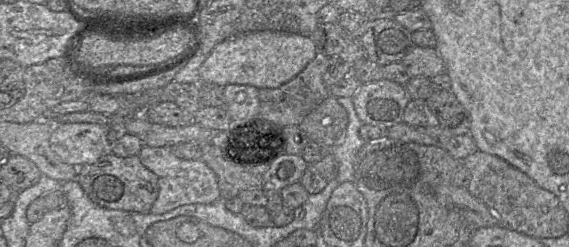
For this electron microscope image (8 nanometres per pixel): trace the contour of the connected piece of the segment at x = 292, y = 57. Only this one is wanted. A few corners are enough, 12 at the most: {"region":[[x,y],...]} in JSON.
{"region":[[237,34],[216,45],[199,82],[277,88],[317,54],[312,36]]}

